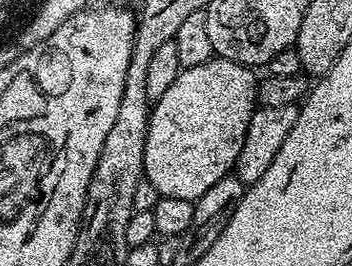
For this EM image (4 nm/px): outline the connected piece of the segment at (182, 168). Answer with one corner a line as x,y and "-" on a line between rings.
214,56
212,61
199,63
199,67
182,69
175,83
171,83
167,92
152,106
143,151
143,177
155,186
155,191
159,191
161,197
195,202
199,195
203,195
203,191
215,187
219,179
234,172
239,150
243,147
243,139
247,135
247,123
251,123
253,110
259,105
258,78
253,77
253,73
254,70
248,65

